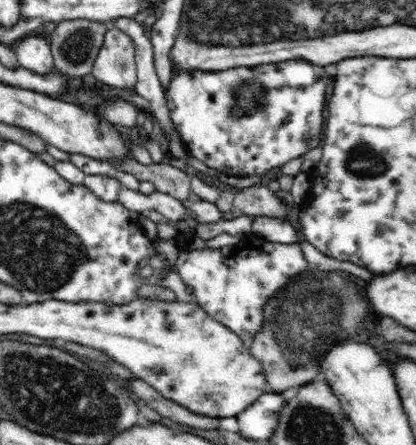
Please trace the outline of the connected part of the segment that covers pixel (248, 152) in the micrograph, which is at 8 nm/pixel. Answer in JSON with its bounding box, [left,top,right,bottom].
[164,60,332,176]

